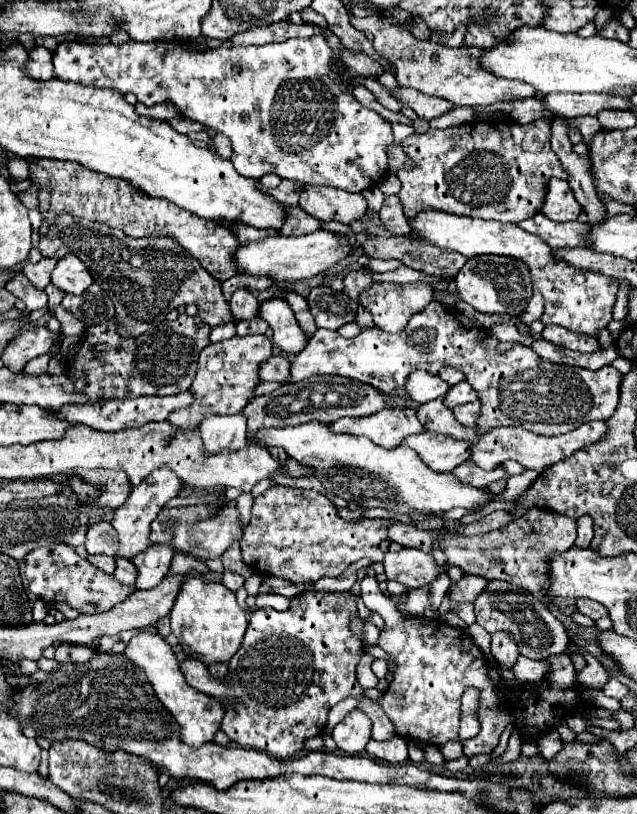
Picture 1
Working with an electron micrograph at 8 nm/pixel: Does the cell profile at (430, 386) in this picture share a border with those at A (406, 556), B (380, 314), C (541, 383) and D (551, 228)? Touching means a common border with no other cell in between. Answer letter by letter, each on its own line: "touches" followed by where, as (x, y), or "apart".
A: apart
B: apart
C: touches (419, 369)
D: apart

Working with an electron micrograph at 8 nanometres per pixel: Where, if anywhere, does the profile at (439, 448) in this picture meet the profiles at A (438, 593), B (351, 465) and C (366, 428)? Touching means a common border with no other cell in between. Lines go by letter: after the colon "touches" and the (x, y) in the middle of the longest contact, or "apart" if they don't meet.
A: apart
B: touches (422, 461)
C: touches (411, 435)

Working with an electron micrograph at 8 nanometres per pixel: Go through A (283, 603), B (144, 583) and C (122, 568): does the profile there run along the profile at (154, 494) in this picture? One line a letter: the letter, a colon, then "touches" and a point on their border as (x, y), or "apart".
A: apart
B: touches (140, 552)
C: touches (122, 557)

